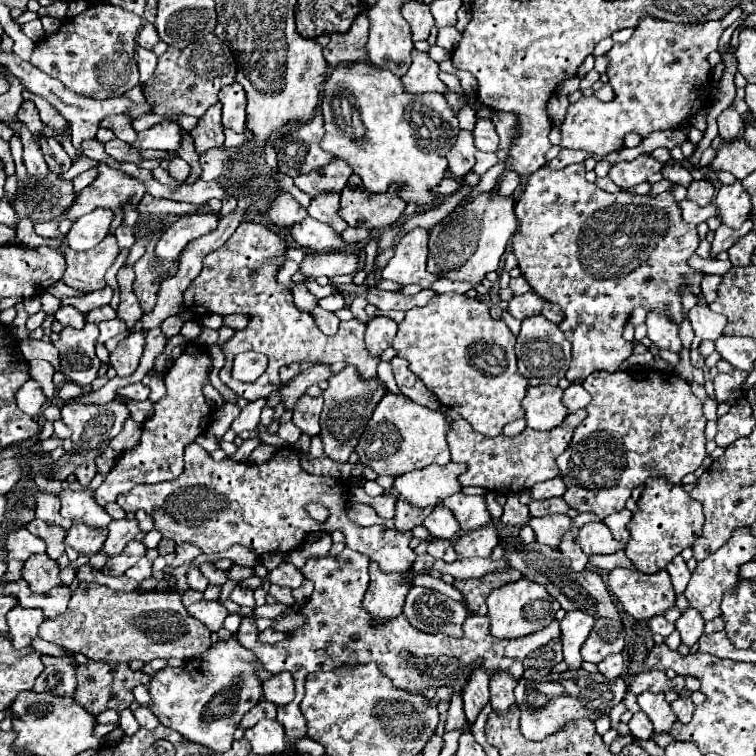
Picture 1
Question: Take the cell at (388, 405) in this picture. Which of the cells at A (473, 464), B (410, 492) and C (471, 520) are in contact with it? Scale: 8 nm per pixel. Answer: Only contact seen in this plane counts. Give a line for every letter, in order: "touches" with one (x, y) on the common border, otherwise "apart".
A: touches (447, 442)
B: touches (423, 467)
C: apart

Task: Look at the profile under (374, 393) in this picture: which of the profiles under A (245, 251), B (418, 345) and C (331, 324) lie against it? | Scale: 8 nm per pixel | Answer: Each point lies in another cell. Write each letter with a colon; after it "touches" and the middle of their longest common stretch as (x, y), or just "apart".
A: touches (359, 375)
B: apart
C: apart

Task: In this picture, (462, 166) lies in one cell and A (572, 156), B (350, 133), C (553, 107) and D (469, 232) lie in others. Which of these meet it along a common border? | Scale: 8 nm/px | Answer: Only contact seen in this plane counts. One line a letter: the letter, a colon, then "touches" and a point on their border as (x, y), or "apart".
A: apart
B: touches (451, 148)
C: apart
D: apart

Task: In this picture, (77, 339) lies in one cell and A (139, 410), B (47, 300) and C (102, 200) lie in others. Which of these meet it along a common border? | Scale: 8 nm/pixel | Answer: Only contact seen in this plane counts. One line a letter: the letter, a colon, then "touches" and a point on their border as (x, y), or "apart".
A: apart
B: apart
C: apart

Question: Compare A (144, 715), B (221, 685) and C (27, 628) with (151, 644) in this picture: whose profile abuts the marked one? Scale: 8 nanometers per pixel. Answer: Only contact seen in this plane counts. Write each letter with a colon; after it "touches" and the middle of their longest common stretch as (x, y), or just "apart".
A: apart
B: touches (199, 655)
C: touches (39, 626)

